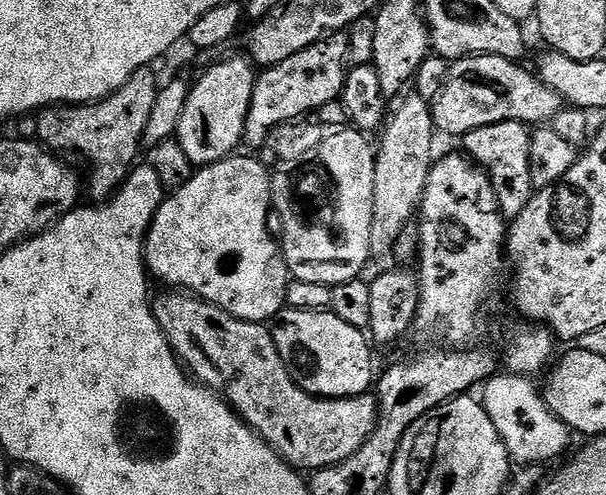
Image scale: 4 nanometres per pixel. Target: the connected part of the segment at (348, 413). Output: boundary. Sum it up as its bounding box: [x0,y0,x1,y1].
[152,294,379,473]

